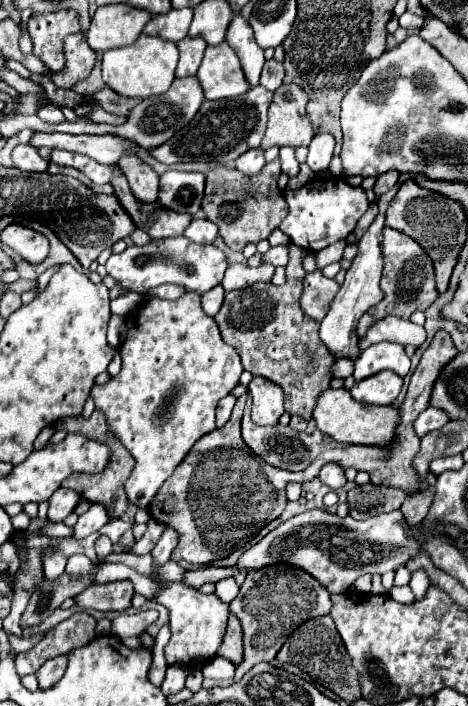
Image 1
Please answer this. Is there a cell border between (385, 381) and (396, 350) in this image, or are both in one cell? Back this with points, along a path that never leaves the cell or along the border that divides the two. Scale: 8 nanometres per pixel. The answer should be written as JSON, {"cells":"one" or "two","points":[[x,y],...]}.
{"cells":"two","points":[[357,381],[374,376],[374,374],[378,374],[382,370],[391,370],[398,374],[398,376],[403,377]]}

